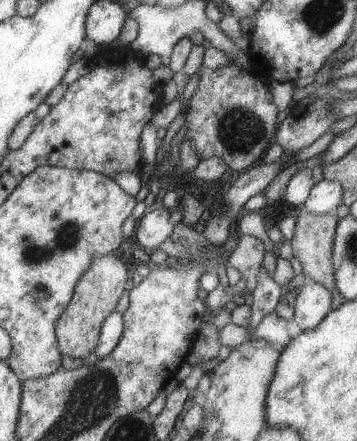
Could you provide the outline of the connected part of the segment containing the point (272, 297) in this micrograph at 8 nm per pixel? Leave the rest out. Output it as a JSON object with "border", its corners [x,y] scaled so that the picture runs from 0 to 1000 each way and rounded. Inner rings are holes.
{"border":[[[734,601],[725,619],[723,642],[709,660],[709,680],[697,687],[706,698],[706,719],[700,744],[692,746],[697,764],[706,764],[711,744],[759,710],[770,710],[770,696],[782,689],[782,680],[793,676],[790,651],[765,628],[754,628]]]}

